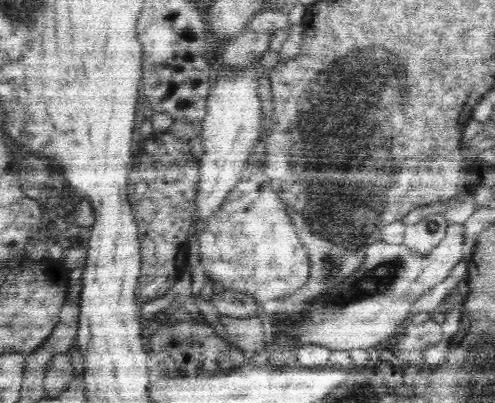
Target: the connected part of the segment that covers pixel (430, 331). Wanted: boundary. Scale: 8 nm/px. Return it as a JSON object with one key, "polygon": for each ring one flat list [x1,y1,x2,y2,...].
{"polygon":[[430,319,429,322,418,326,411,324,406,327,404,332,397,336,397,344,409,364,417,368,425,355,425,350,438,344,442,339,444,339,442,325]]}

